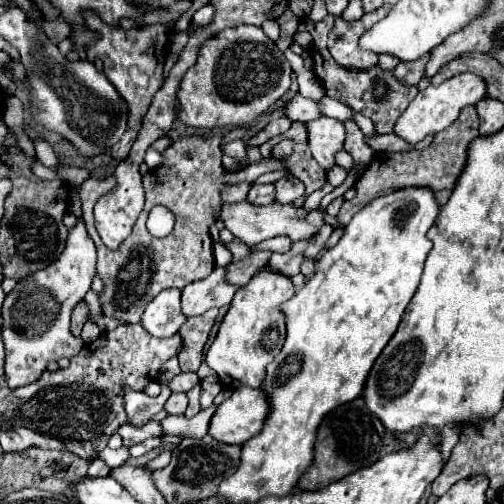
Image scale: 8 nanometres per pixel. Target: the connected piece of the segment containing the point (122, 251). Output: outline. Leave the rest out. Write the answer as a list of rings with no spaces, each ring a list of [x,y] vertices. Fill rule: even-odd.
[[[190,136],[190,138],[182,138],[178,142],[174,142],[162,156],[162,164],[156,168],[156,170],[150,170],[148,176],[144,176],[144,190],[146,190],[146,206],[142,210],[142,214],[138,216],[136,224],[134,224],[134,230],[132,230],[132,236],[128,236],[122,246],[118,250],[110,250],[102,244],[96,228],[94,228],[94,214],[92,214],[92,208],[96,204],[96,200],[108,192],[114,184],[114,178],[108,178],[108,180],[94,180],[94,178],[88,178],[80,190],[78,190],[78,196],[82,200],[82,212],[84,212],[84,224],[88,228],[88,234],[90,238],[94,240],[96,244],[96,250],[98,250],[98,276],[104,280],[104,294],[100,296],[102,300],[102,310],[106,316],[110,318],[118,318],[122,322],[128,322],[128,324],[136,324],[140,322],[142,318],[142,312],[146,308],[146,304],[158,294],[162,292],[164,288],[184,288],[186,284],[190,282],[196,282],[196,280],[202,280],[206,278],[212,270],[214,270],[214,254],[212,254],[212,238],[210,238],[210,224],[214,224],[218,220],[218,208],[222,208],[222,188],[226,188],[226,184],[240,184],[240,182],[254,182],[260,174],[266,174],[266,172],[274,172],[274,170],[280,170],[282,164],[278,164],[276,160],[260,160],[256,164],[250,164],[246,166],[244,170],[238,170],[238,172],[228,172],[222,168],[222,150],[220,150],[220,142],[222,142],[222,136]],[[156,204],[164,204],[168,206],[174,214],[176,214],[176,224],[174,224],[174,230],[164,236],[164,238],[156,238],[152,236],[148,230],[146,230],[146,216],[150,212],[152,206]]]

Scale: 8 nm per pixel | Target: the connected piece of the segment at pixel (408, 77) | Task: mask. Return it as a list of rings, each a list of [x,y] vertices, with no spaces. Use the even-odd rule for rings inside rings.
[[[428,54],[422,56],[420,60],[412,60],[412,62],[400,62],[396,68],[394,68],[394,74],[400,82],[406,82],[406,84],[418,84],[420,78],[424,76],[424,68],[428,64]]]

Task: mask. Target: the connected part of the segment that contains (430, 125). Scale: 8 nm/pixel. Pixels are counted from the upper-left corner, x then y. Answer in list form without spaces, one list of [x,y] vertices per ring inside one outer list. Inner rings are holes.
[[[464,72],[464,74],[452,76],[450,80],[446,80],[440,86],[428,86],[426,90],[420,90],[418,96],[406,108],[406,112],[398,118],[398,122],[394,126],[394,132],[400,138],[404,138],[406,142],[418,144],[426,136],[436,136],[444,128],[448,128],[458,118],[458,114],[460,114],[460,110],[464,106],[476,104],[484,96],[486,96],[486,82],[484,82],[482,76],[472,74],[472,72]]]

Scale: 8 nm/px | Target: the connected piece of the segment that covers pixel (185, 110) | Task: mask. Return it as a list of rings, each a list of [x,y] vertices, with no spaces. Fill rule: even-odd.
[[[228,28],[202,44],[198,62],[180,82],[180,110],[176,118],[190,128],[224,128],[254,122],[266,114],[288,90],[292,68],[284,52],[270,40],[262,28]]]

